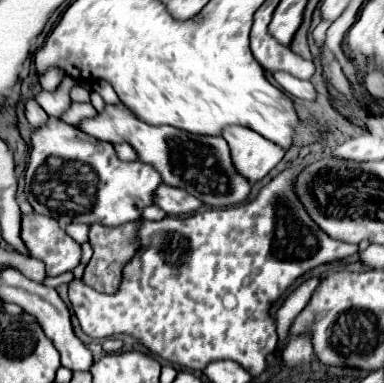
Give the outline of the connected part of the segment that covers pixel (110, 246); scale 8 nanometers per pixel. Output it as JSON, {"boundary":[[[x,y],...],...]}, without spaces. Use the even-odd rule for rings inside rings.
{"boundary":[[[128,222],[118,228],[92,224],[88,242],[94,248],[94,254],[86,266],[84,282],[96,292],[116,294],[120,272],[130,260],[130,248],[126,242],[138,242],[138,222]]]}

